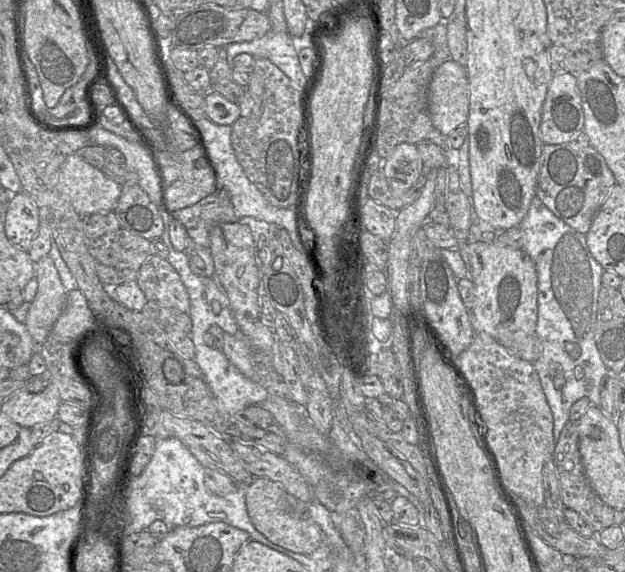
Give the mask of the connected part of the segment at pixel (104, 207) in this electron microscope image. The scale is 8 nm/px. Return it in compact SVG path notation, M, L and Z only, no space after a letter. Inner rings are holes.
M77 153L68 155L58 184L81 216L114 211L122 188Z

